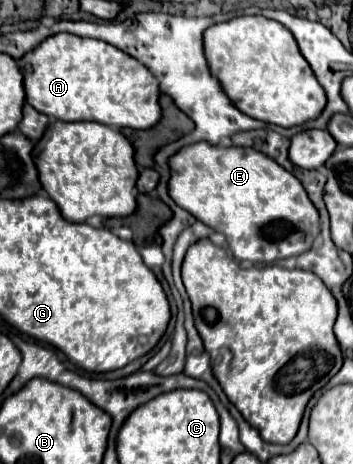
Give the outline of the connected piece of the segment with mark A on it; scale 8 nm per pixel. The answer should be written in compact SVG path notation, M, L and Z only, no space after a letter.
M53 34L21 58L27 102L53 120L95 120L105 126L147 130L161 120L159 82L127 52L95 38Z

